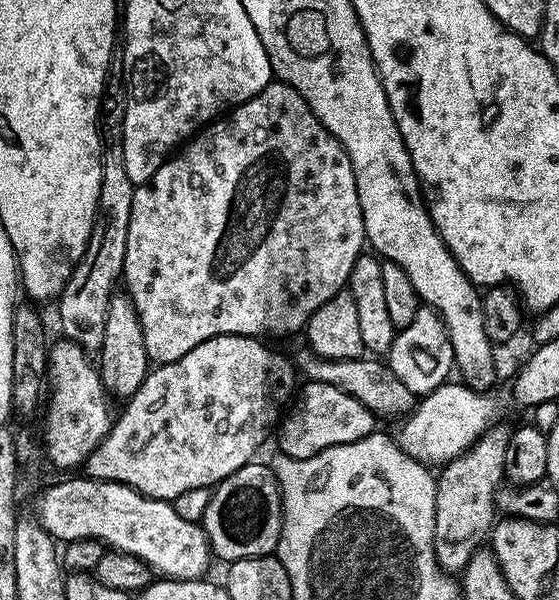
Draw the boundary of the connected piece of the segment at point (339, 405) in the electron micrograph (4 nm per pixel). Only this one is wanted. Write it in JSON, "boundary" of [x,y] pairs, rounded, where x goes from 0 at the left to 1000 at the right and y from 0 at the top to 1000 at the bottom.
{"boundary":[[[549,637],[540,655],[535,653],[524,678],[510,690],[497,723],[499,753],[524,765],[549,765],[580,747],[599,745],[603,740],[635,738],[653,727],[667,723],[673,695],[644,668],[624,662],[608,648],[578,638]]]}

